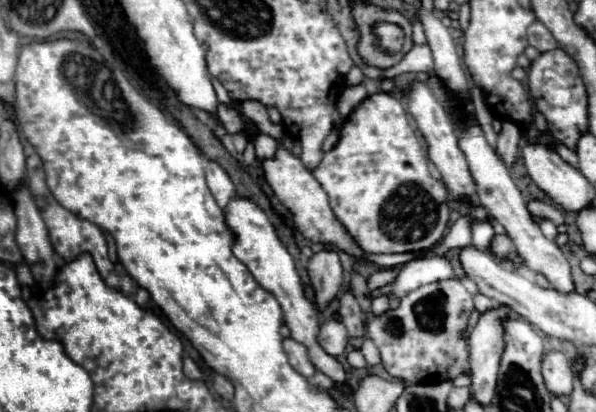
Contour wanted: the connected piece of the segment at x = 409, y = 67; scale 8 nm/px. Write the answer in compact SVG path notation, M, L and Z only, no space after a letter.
M423 43L423 45L413 45L413 49L397 65L387 69L383 77L393 77L399 73L419 73L419 71L429 73L431 69L433 69L433 53L431 47Z

